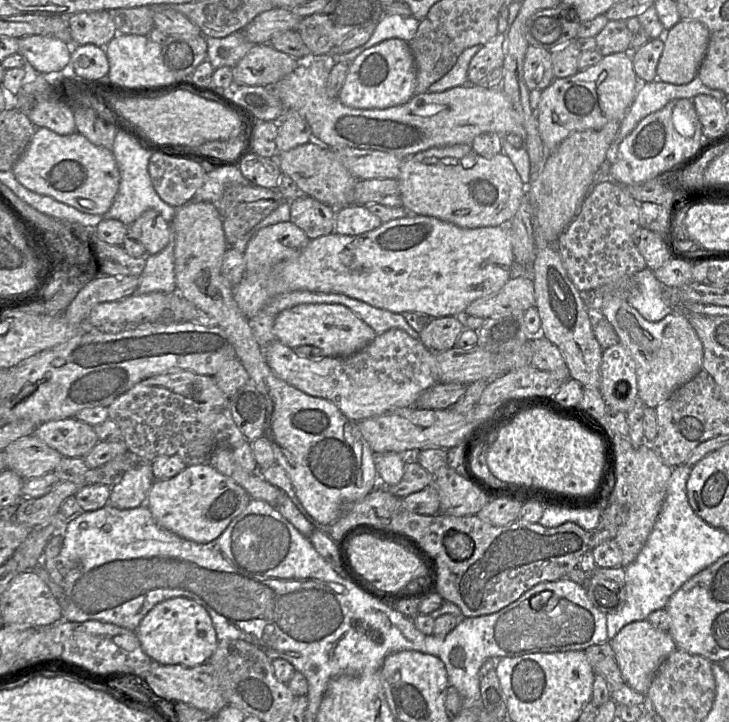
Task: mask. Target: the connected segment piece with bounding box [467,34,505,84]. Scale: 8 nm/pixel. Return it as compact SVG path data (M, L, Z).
M497 34L481 47L468 66L468 83L476 84L494 69L503 66L505 34Z

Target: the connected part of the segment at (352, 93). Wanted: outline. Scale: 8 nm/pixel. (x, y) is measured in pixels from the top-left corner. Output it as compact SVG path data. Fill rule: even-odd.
M394 38L365 50L351 62L338 98L354 109L386 109L408 102L415 87L416 65L409 44Z

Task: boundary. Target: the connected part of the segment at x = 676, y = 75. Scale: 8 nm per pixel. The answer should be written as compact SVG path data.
M681 19L667 32L655 80L674 85L690 83L697 76L711 34L704 24Z

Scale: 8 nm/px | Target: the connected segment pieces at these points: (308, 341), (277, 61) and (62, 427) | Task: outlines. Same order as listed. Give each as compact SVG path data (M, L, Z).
M300 304L279 313L272 327L276 340L295 349L309 345L321 349L325 357L353 355L376 338L374 330L349 308L339 304Z
M269 44L254 45L233 67L233 82L246 86L274 84L292 73L299 62Z
M75 418L43 423L33 435L63 457L69 458L84 458L100 442L94 426Z

